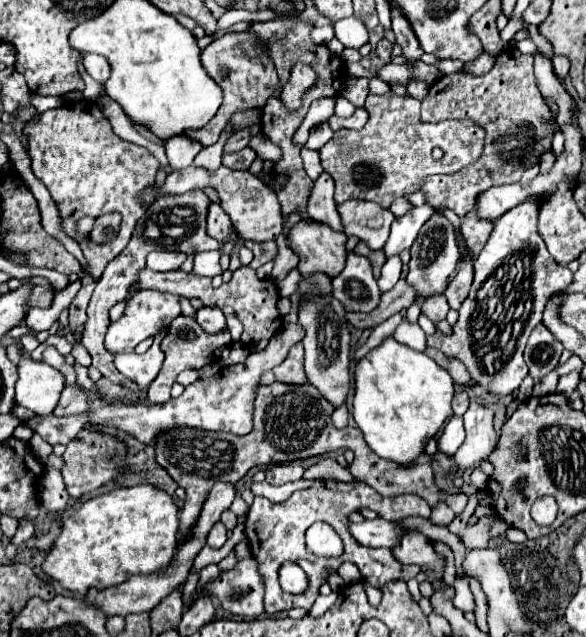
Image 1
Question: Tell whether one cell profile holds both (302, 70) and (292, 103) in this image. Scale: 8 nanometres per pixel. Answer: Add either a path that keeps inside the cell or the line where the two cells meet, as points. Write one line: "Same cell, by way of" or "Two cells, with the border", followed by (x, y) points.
Same cell, by way of (298, 85)

